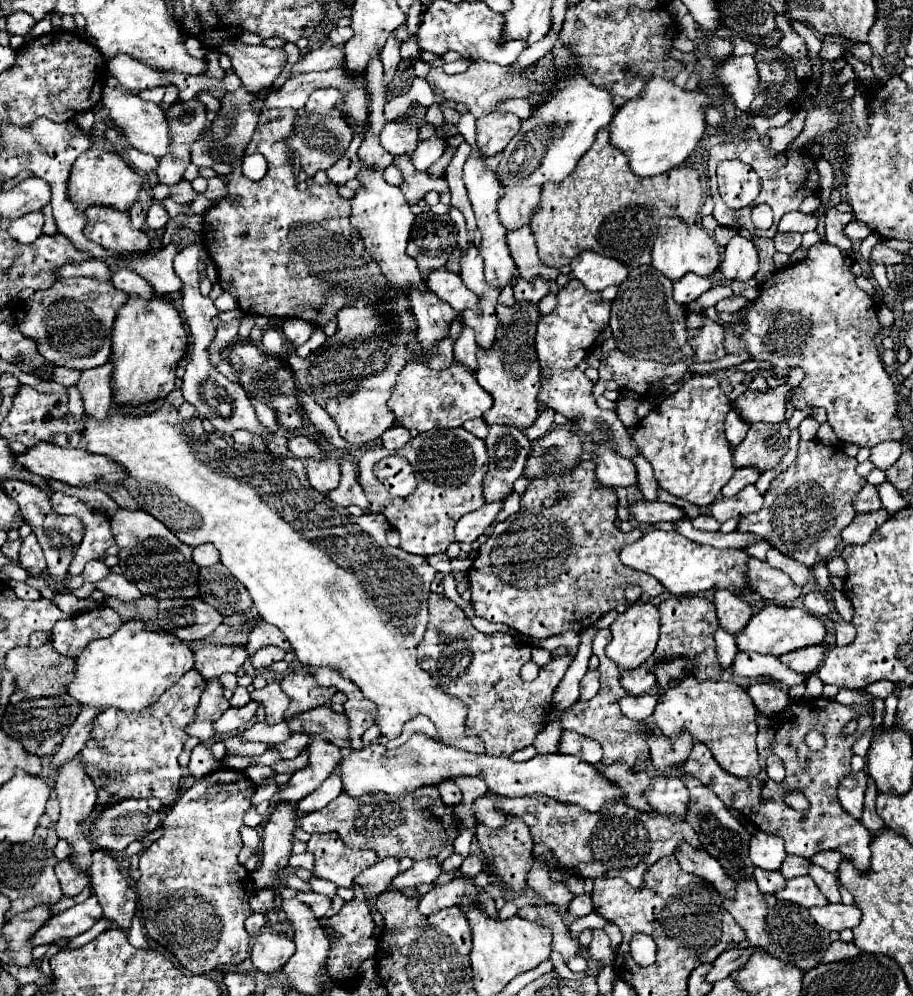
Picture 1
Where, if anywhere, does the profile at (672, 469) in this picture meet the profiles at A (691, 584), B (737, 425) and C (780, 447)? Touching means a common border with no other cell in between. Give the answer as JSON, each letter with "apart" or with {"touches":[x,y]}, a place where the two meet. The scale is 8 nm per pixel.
{"A":"apart","B":{"touches":[724,430]},"C":{"touches":[732,459]}}

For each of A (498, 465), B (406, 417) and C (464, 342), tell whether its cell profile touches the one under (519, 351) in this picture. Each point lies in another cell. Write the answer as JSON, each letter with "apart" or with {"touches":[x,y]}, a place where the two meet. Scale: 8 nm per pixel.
{"A":{"touches":[507,425]},"B":{"touches":[486,392]},"C":{"touches":[476,359]}}

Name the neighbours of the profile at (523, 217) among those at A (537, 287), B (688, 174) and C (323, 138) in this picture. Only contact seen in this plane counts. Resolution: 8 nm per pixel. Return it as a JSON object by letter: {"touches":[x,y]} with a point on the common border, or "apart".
{"A":"apart","B":{"touches":[538,207]},"C":"apart"}

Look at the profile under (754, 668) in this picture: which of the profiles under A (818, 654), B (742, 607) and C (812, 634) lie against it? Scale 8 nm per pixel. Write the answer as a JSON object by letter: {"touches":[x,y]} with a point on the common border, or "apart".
{"A":{"touches":[791,668]},"B":"apart","C":{"touches":[759,653]}}

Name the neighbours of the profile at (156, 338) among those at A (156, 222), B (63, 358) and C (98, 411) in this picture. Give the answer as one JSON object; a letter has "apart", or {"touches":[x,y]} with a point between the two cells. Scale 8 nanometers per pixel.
{"A":"apart","B":{"touches":[112,328]},"C":{"touches":[110,378]}}

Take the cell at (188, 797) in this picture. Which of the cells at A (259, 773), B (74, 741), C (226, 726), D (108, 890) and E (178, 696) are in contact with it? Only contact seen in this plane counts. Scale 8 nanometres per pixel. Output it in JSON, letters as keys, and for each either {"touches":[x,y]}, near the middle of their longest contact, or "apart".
{"A":{"touches":[249,779]},"B":"apart","C":"apart","D":{"touches":[136,894]},"E":{"touches":[173,804]}}

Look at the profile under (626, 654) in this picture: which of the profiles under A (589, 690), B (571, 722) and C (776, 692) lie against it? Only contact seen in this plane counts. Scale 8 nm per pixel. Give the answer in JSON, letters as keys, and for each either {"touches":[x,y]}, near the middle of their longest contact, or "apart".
{"A":"apart","B":{"touches":[606,653]},"C":"apart"}

